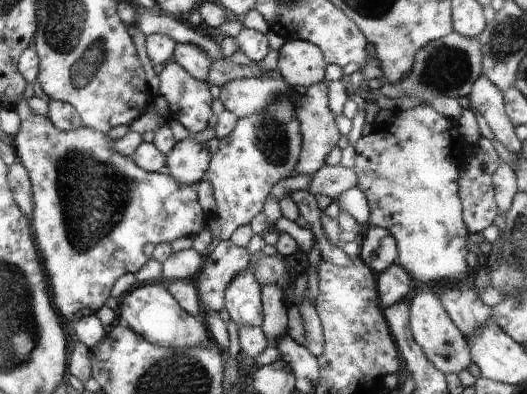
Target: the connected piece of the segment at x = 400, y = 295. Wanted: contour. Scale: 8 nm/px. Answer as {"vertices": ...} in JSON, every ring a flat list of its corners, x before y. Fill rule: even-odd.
{"vertices":[[398,263,389,266,389,269,380,273,377,282,379,283,381,306,385,308,399,302,408,301,416,290,411,277]]}

